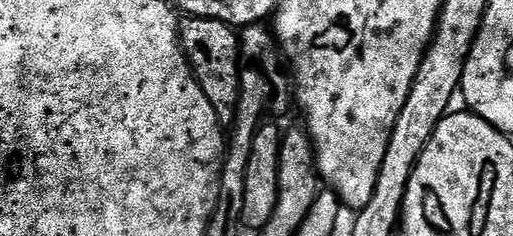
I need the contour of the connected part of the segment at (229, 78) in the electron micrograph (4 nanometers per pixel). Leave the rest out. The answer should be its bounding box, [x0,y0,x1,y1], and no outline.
[178,17,240,124]

